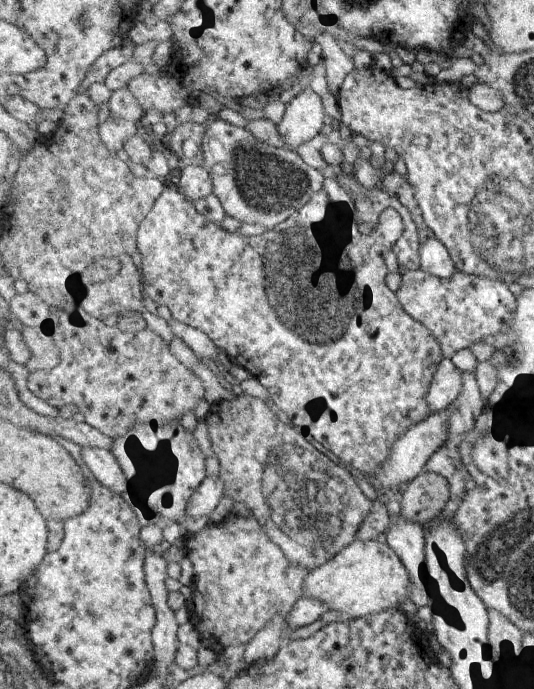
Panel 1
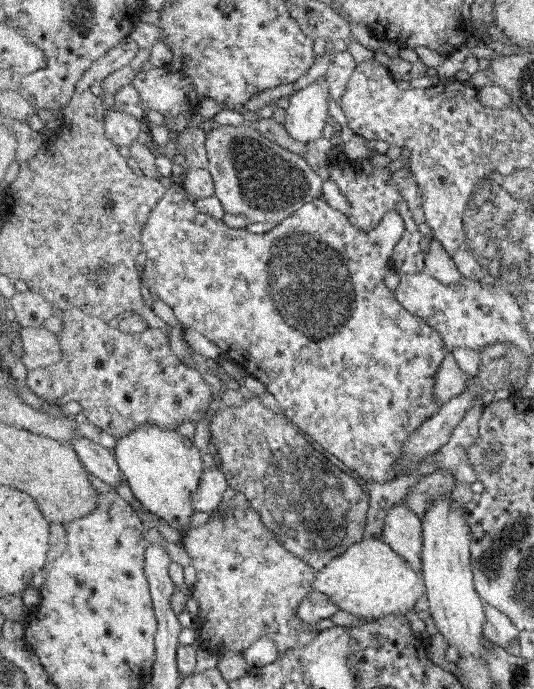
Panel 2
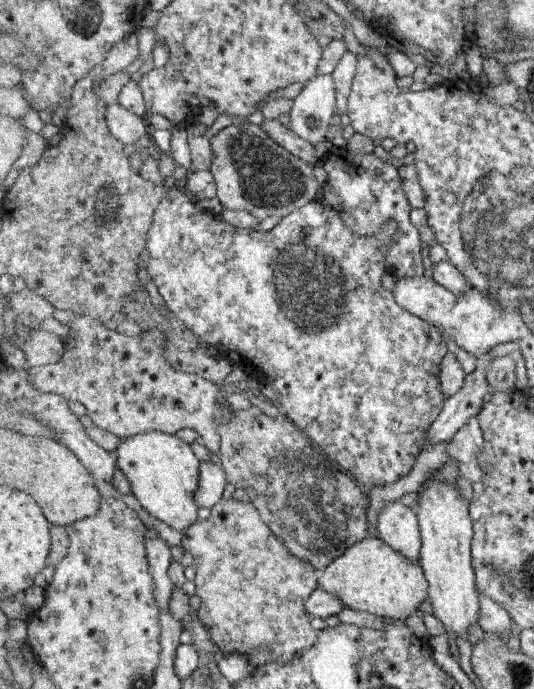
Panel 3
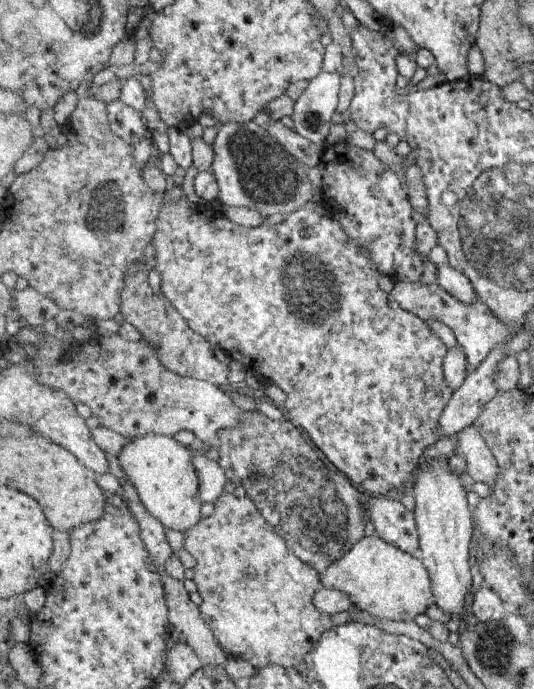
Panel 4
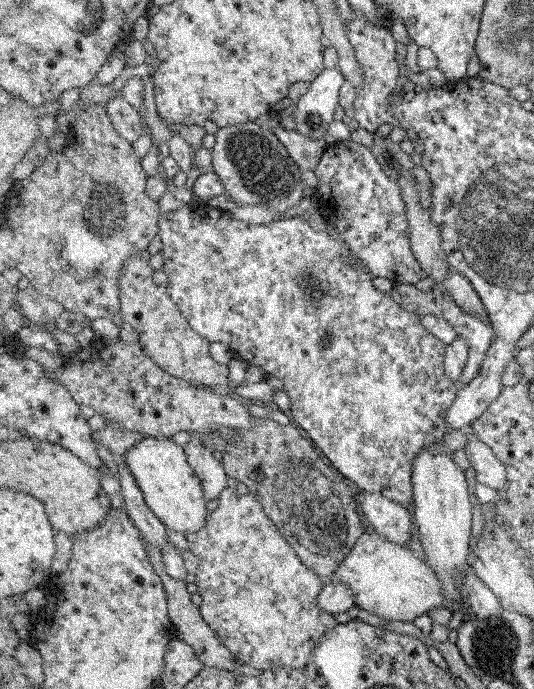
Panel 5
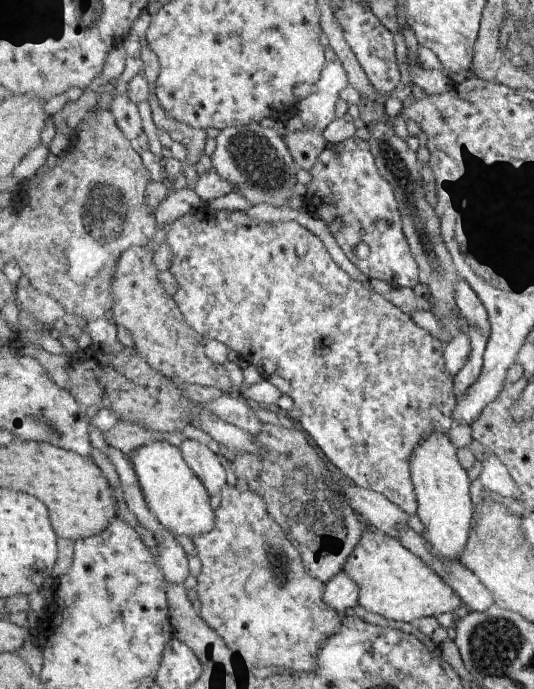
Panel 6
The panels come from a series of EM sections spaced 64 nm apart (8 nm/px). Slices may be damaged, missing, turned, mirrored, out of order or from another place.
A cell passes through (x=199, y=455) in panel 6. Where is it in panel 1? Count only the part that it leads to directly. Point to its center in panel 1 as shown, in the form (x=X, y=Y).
(x=205, y=502)

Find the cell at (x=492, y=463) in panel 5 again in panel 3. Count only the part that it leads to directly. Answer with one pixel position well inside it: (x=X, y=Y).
(x=470, y=442)

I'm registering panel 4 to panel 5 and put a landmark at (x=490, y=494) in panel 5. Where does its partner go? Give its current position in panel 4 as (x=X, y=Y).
(x=490, y=494)

